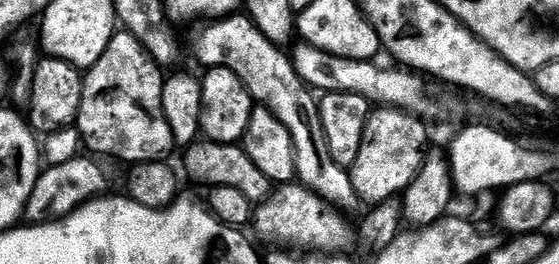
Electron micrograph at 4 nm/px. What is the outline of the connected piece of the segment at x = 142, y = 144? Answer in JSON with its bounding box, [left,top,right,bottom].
[76,30,175,165]

